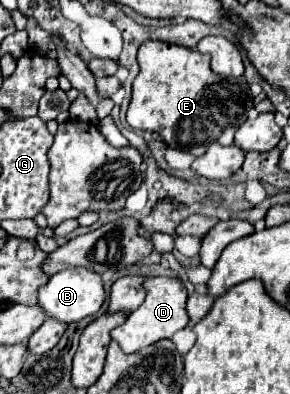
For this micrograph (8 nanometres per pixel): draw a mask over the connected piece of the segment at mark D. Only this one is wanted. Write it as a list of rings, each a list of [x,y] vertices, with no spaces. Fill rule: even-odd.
[[[163,276],[147,278],[147,284],[143,284],[143,288],[147,288],[147,296],[145,296],[143,304],[135,312],[131,312],[121,326],[117,326],[111,332],[111,338],[117,340],[121,350],[127,354],[137,352],[149,344],[155,344],[157,340],[171,338],[177,330],[185,328],[189,322],[189,316],[185,310],[187,290],[177,278],[163,278]]]

